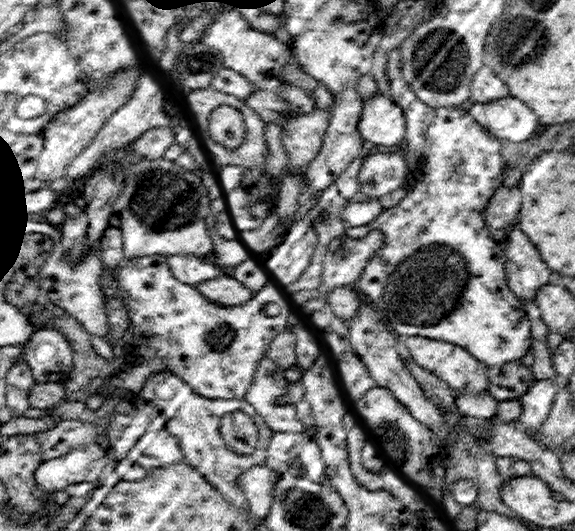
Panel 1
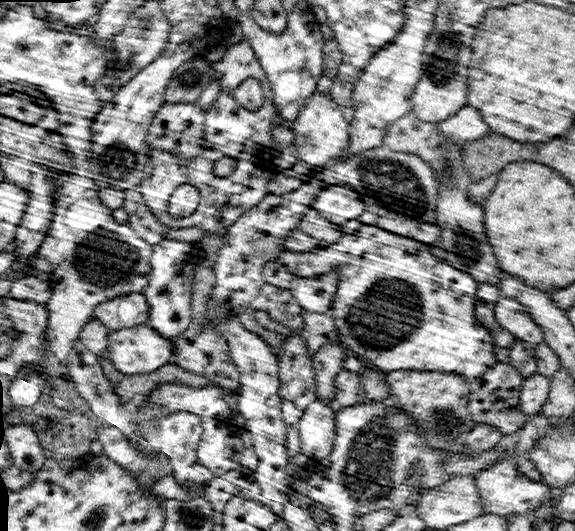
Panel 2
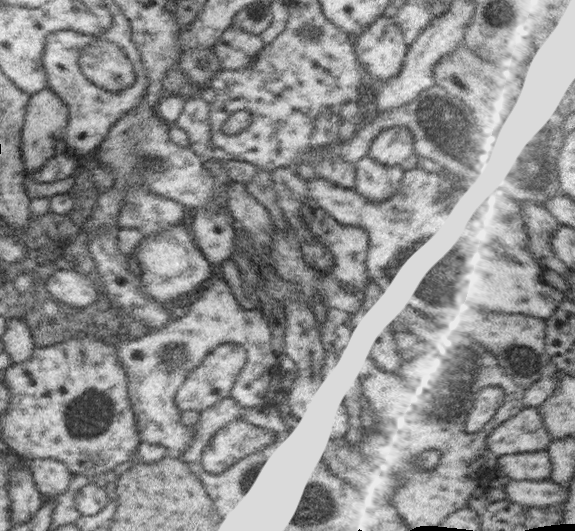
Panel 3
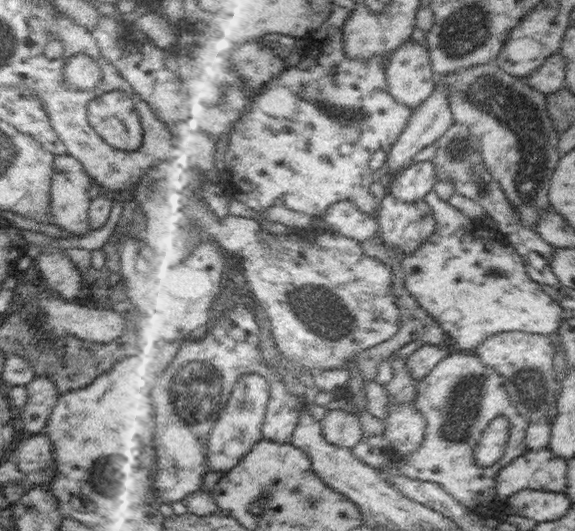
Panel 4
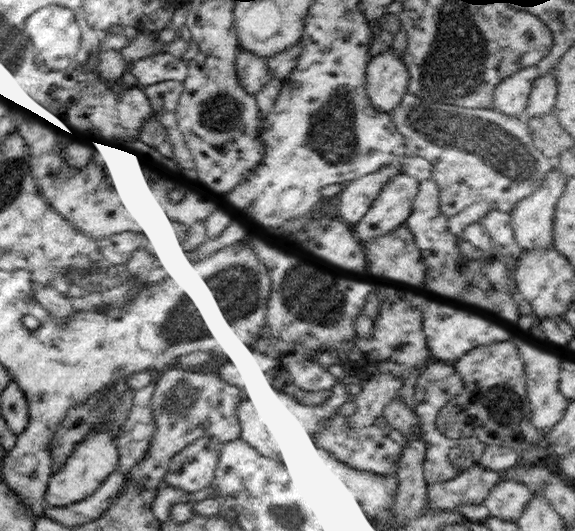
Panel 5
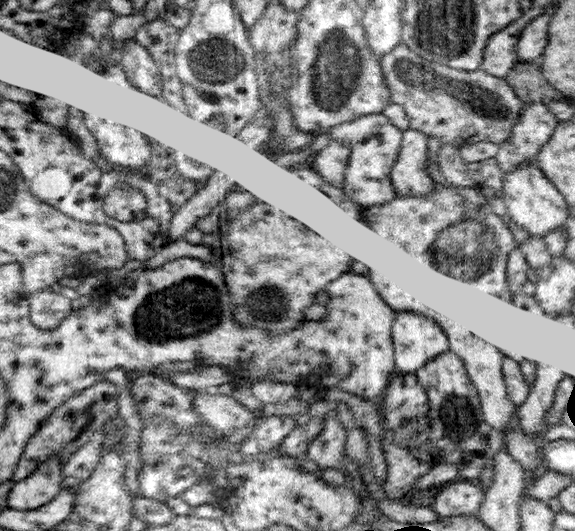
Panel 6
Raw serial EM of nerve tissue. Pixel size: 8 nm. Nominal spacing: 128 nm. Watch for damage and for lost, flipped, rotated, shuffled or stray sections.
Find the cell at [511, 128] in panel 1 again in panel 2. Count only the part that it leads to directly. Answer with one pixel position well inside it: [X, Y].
[466, 126]

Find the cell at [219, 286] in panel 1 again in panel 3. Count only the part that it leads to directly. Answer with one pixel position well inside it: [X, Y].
[173, 263]

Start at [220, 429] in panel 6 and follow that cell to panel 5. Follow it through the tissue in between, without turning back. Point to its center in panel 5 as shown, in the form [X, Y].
[259, 427]

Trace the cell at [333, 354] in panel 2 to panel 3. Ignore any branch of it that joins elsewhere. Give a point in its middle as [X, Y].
[384, 351]

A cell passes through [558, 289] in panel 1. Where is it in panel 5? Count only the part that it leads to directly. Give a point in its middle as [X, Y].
[548, 282]

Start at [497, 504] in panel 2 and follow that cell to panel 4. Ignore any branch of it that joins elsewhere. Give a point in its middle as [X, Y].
[574, 429]

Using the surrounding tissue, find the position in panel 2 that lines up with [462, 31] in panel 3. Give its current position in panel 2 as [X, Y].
[403, 88]

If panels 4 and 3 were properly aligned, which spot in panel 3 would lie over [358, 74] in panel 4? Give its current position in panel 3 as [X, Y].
[331, 34]

